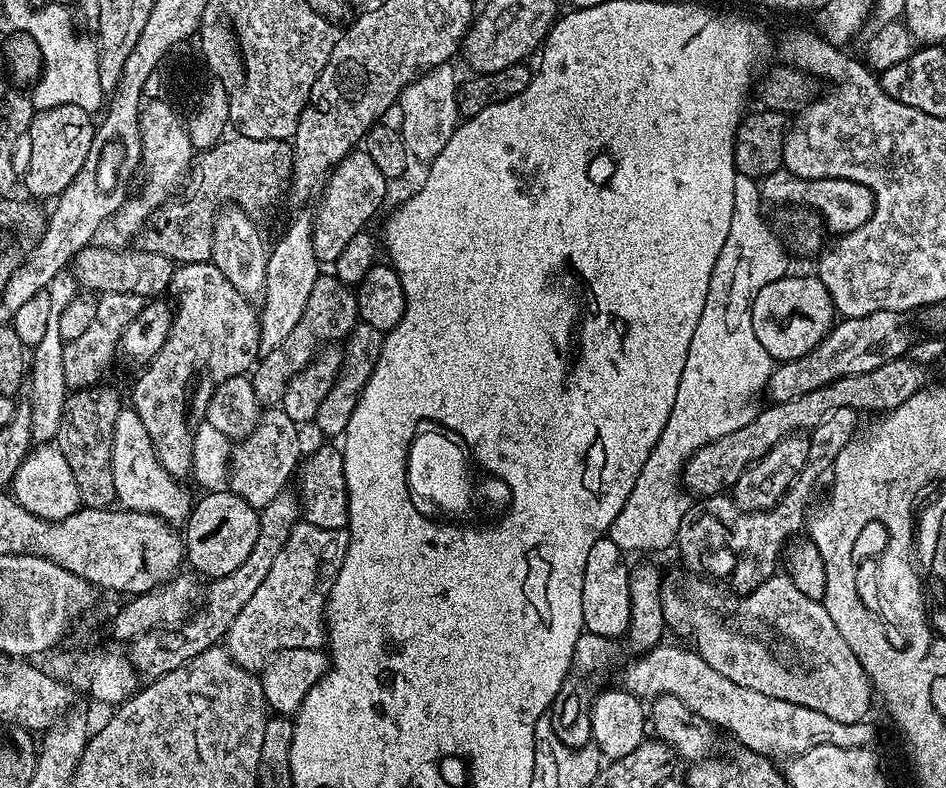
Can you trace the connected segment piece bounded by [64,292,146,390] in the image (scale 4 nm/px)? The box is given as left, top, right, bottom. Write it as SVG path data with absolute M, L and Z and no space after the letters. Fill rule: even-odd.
M106 292L97 299L94 322L90 322L86 334L81 334L79 338L67 341L64 346L66 382L69 389L79 390L101 383L100 375L111 366L116 352L118 356L120 340L124 336L124 331L130 326L130 322L134 322L134 318L140 316L145 303L145 297L138 294Z

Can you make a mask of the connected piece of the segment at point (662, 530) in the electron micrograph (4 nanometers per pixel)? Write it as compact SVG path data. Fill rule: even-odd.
M737 174L734 178L734 216L730 218L730 234L726 234L726 246L722 246L722 254L718 254L714 274L710 274L706 306L702 306L698 330L694 330L694 338L690 338L690 350L686 354L686 366L682 366L682 382L678 382L678 398L674 400L674 410L670 412L670 418L654 450L650 450L650 458L646 458L646 466L642 466L642 474L638 474L638 482L634 482L634 490L630 490L630 498L622 514L618 514L618 518L614 518L614 522L608 527L607 539L614 541L626 554L656 552L659 548L671 549L675 545L678 526L682 526L682 518L690 503L689 493L682 490L684 464L709 441L722 438L755 418L758 411L756 395L763 393L768 387L768 377L774 361L770 354L766 354L766 346L762 346L762 342L754 338L752 303L762 286L789 275L790 268L789 253L781 237L777 233L776 237L768 229L760 208L762 209L762 201L759 183L749 176Z

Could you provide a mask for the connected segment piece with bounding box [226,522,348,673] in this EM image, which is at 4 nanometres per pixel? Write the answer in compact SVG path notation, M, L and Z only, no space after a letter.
M305 524L294 526L290 538L286 538L286 546L278 554L274 566L270 566L270 574L266 574L262 586L242 606L242 614L234 618L226 637L228 653L247 672L259 673L266 661L277 652L294 650L295 648L323 649L326 644L326 625L324 623L324 608L328 605L328 595L342 570L342 562L346 558L348 549L348 533L345 529L326 530L322 526Z

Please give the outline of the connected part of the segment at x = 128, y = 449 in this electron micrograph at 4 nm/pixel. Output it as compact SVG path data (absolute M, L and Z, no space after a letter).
M130 406L120 409L117 416L112 450L114 490L119 507L157 516L173 526L183 525L192 513L194 496L180 485L183 483L177 477L171 476L164 469L150 434L146 434L146 426L142 426L142 418L138 418L138 414Z

